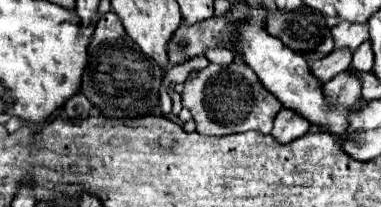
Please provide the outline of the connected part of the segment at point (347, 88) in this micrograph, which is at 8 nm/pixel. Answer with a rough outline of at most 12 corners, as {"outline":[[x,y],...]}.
{"outline":[[338,73],[324,87],[332,103],[354,107],[362,81],[350,73]]}

